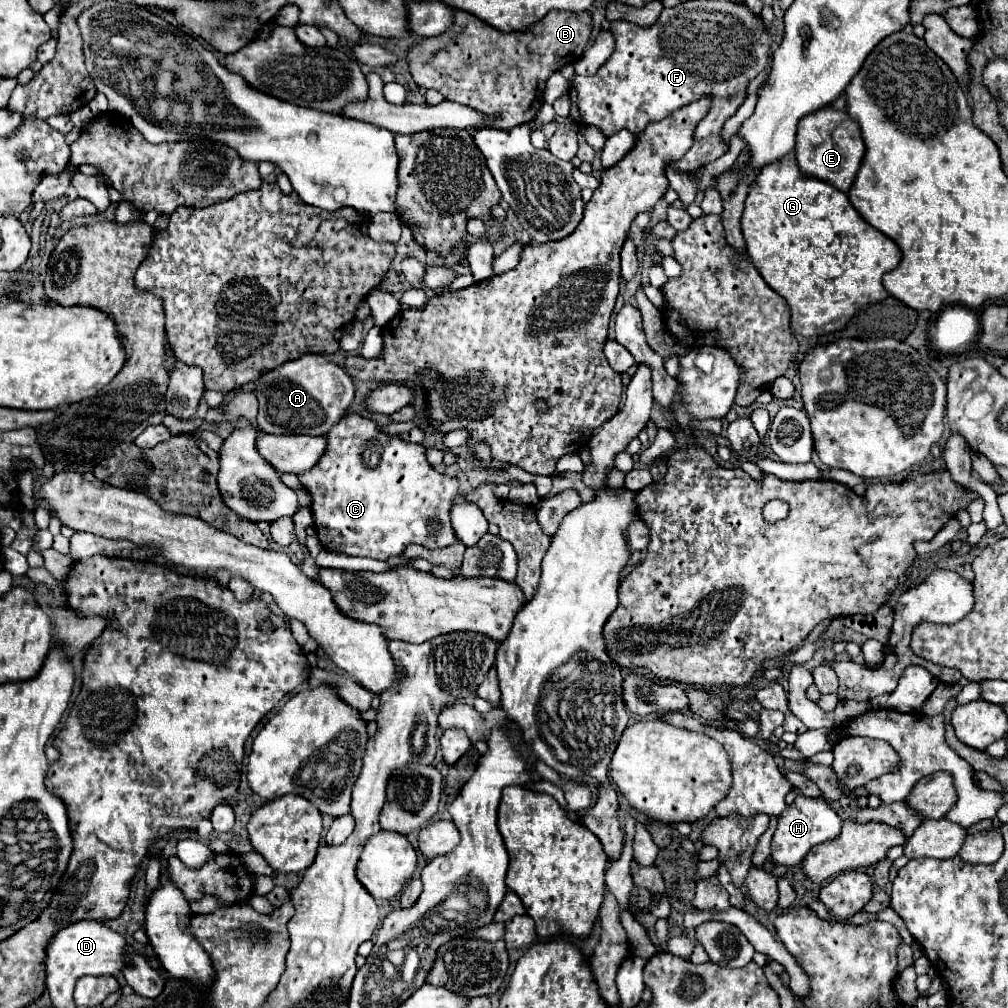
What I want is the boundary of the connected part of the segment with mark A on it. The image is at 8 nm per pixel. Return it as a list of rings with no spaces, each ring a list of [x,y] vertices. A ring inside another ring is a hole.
[[[310,353],[266,371],[258,379],[254,391],[260,401],[258,425],[264,433],[274,433],[274,435],[326,435],[346,413],[346,409],[354,399],[354,383],[346,375],[346,371],[336,363],[324,359],[324,355],[310,355]]]

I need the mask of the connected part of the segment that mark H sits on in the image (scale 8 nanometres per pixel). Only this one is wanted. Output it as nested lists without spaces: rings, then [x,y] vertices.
[[[798,795],[794,799],[794,803],[788,805],[786,811],[778,817],[778,829],[772,839],[772,855],[770,857],[778,865],[786,865],[786,867],[800,865],[812,847],[816,847],[824,841],[836,839],[840,835],[840,829],[842,829],[842,819],[824,797],[808,799],[808,797]]]

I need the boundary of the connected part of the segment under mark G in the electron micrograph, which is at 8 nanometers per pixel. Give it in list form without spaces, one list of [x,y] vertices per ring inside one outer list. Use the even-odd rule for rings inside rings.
[[[794,151],[782,161],[766,165],[750,185],[742,213],[742,233],[754,267],[762,279],[780,297],[786,299],[792,311],[792,331],[802,337],[840,331],[848,325],[860,307],[884,301],[888,297],[888,291],[882,285],[882,277],[888,271],[896,269],[902,257],[900,247],[896,247],[890,237],[878,229],[872,229],[872,225],[868,225],[856,213],[846,193],[820,179],[806,177],[796,165]]]

